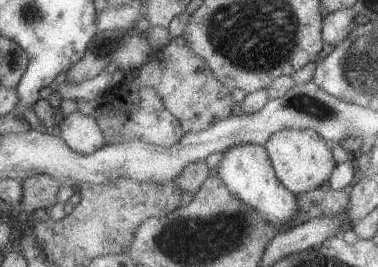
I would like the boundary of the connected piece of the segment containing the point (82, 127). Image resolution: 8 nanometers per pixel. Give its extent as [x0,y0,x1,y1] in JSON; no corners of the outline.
[59,111,106,155]

